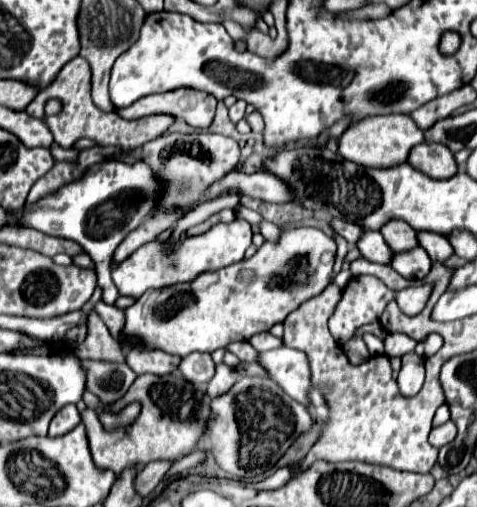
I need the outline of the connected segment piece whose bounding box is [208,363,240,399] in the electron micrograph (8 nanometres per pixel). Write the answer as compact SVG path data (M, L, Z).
M220 363L216 365L216 375L212 377L212 381L208 381L208 397L218 397L218 395L224 395L232 389L232 385L238 381L238 371L236 369L230 369L228 365Z

